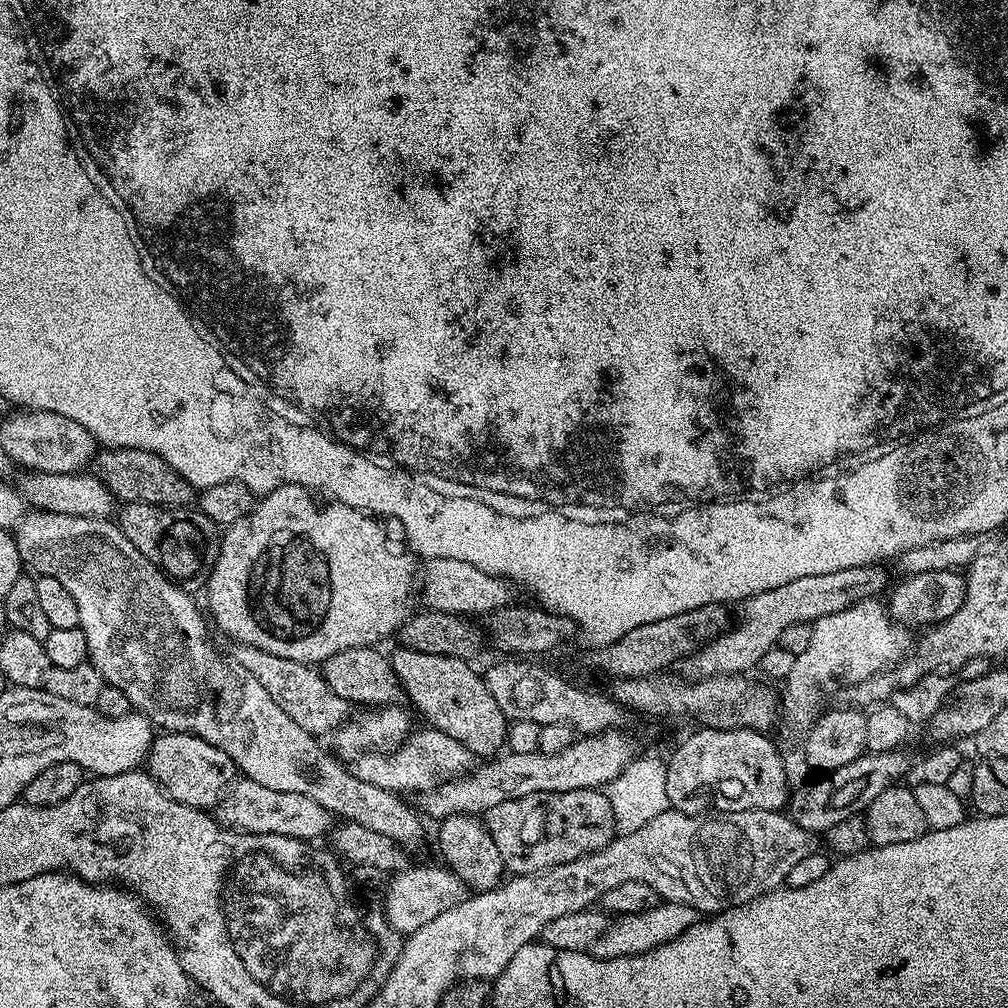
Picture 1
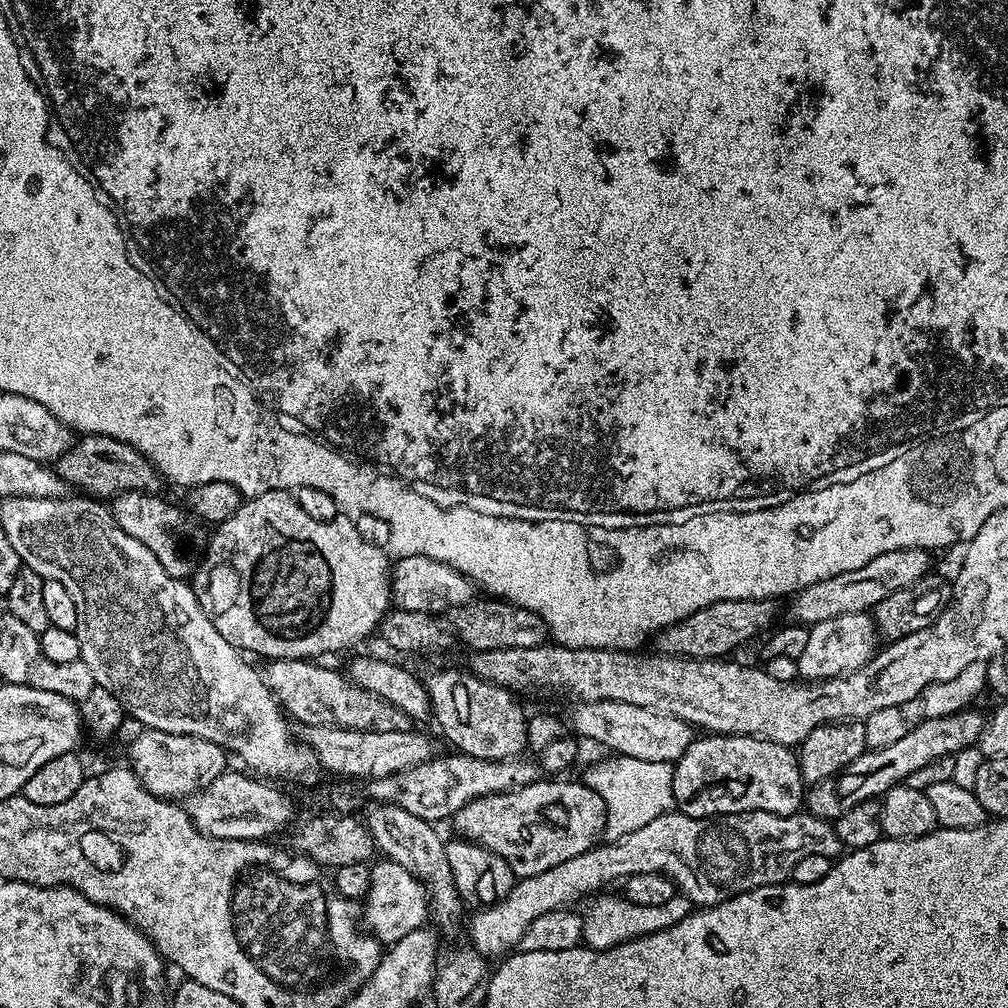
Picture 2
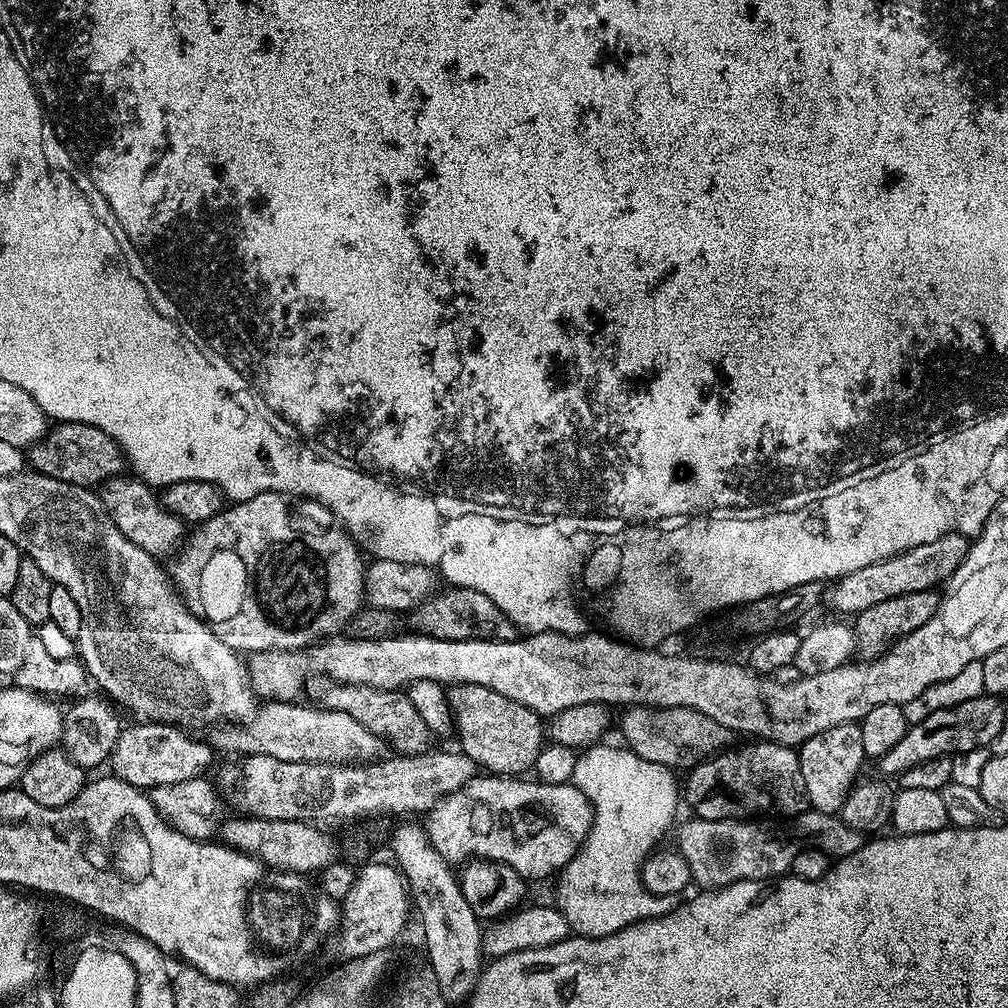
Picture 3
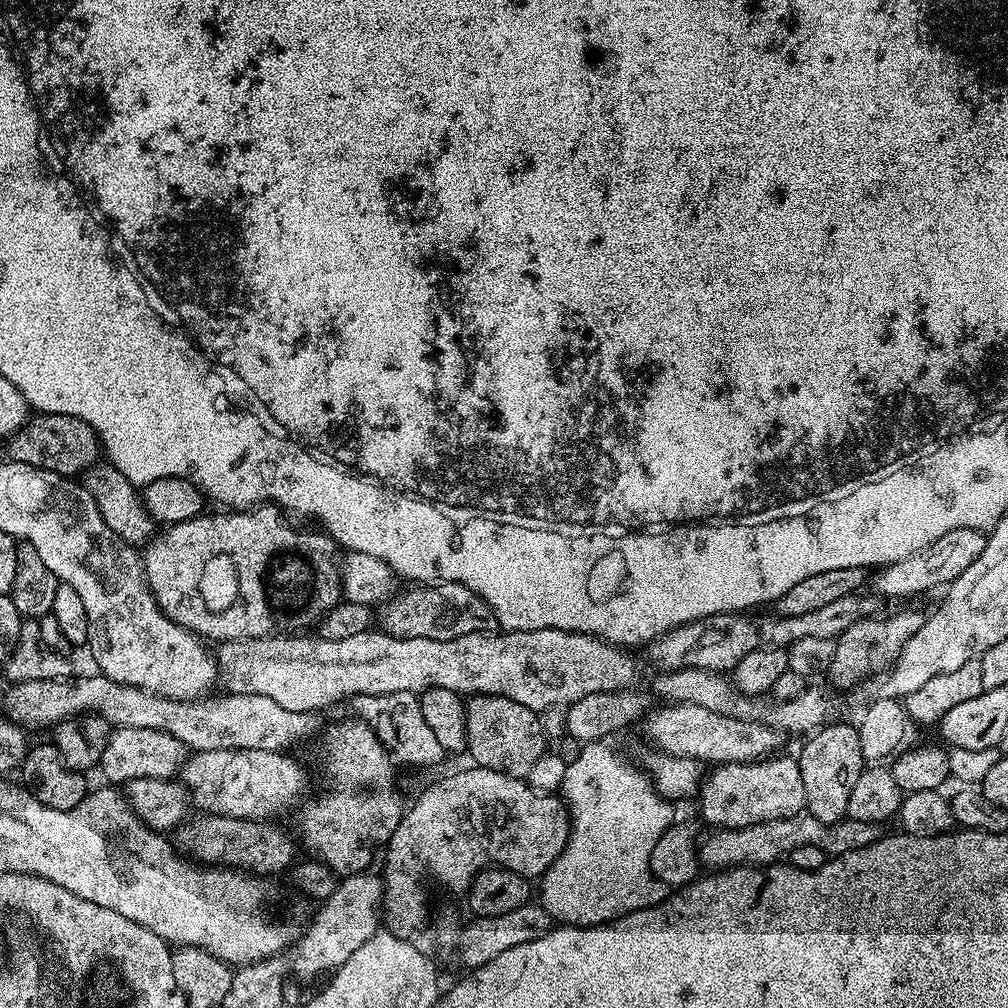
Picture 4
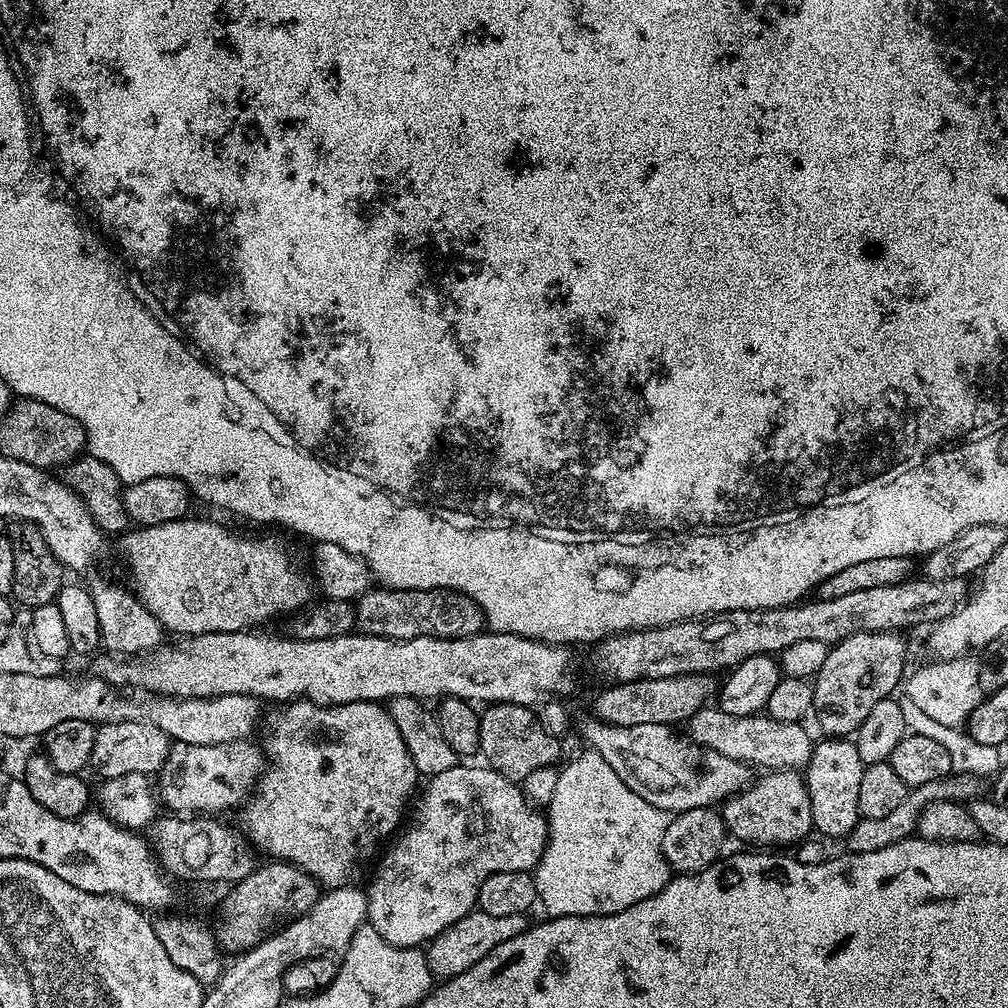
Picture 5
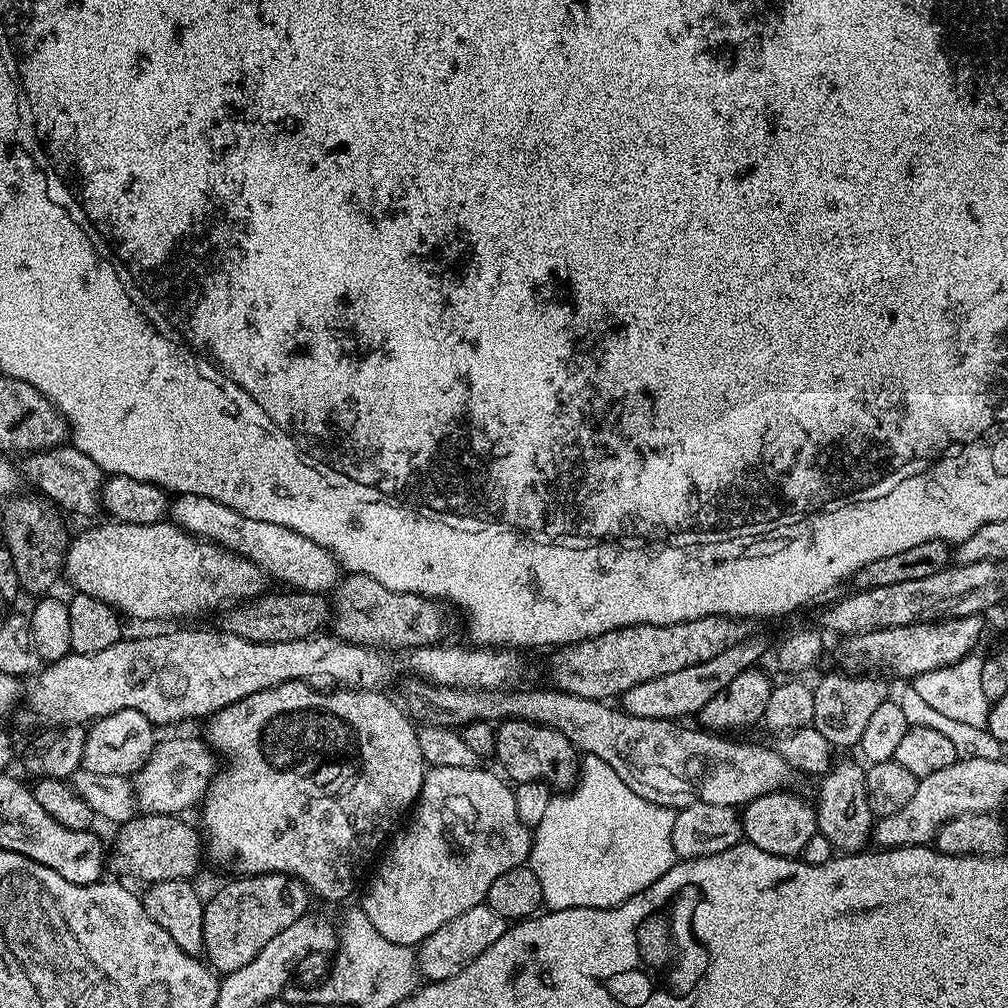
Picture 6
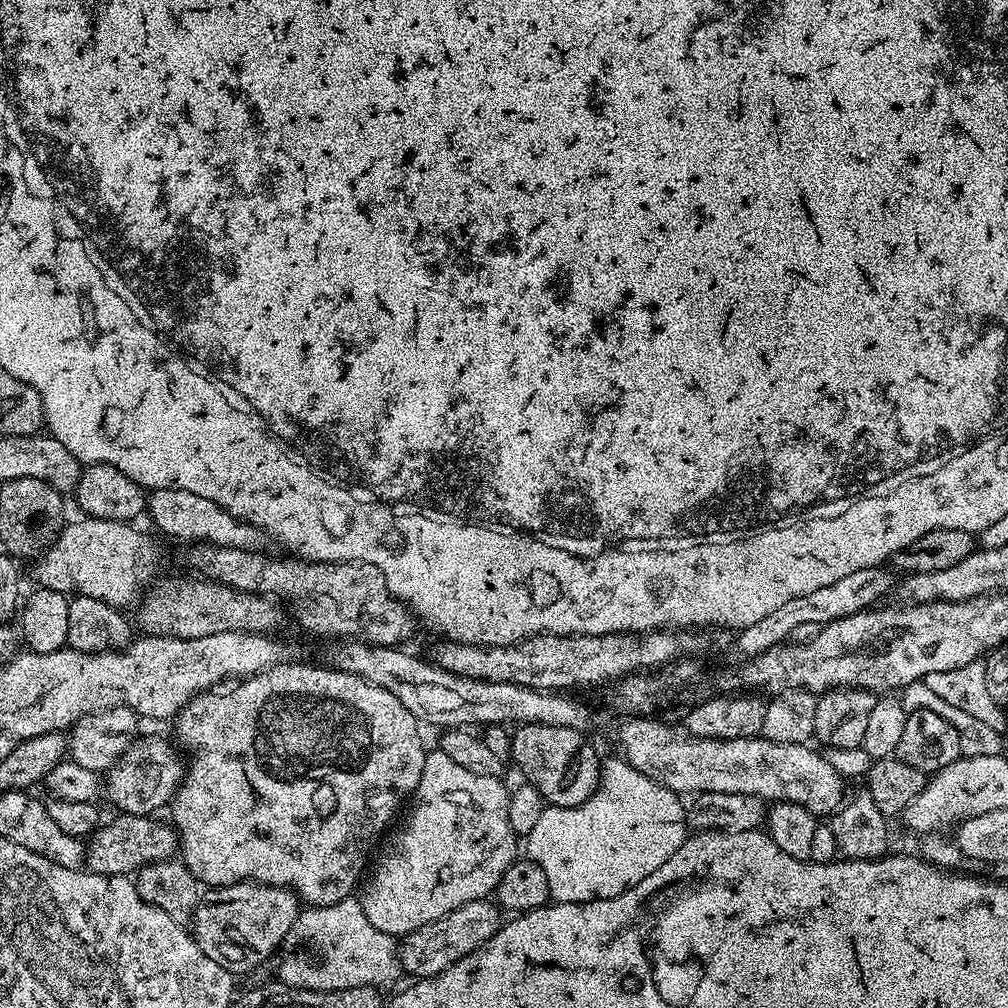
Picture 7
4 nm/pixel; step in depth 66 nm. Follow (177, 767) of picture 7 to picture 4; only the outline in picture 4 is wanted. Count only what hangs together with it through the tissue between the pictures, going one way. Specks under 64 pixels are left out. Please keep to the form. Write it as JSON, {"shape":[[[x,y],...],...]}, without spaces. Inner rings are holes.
{"shape":[[[253,748],[206,750],[189,755],[178,776],[190,793],[191,803],[195,807],[197,804],[201,813],[243,820],[268,820],[276,818],[272,816],[278,815],[286,808],[294,807],[295,809],[301,803],[299,800],[308,792],[308,772],[291,756],[274,750],[254,750]]]}

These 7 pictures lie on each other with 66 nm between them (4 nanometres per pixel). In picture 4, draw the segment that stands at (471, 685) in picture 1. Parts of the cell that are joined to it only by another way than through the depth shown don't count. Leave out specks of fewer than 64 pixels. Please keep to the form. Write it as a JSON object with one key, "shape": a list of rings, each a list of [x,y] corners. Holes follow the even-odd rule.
{"shape":[[[469,695],[464,708],[468,739],[466,752],[472,755],[471,763],[495,772],[505,772],[507,776],[527,777],[534,762],[538,762],[546,751],[541,717],[531,708],[522,706],[522,702],[514,702],[505,696]]]}

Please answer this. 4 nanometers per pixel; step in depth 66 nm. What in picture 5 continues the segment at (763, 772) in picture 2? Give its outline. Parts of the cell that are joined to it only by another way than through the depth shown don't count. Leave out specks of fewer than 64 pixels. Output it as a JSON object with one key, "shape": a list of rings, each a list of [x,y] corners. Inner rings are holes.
{"shape":[[[772,770],[767,774],[764,774],[764,777],[753,779],[752,783],[748,785],[747,788],[742,792],[736,793],[734,796],[728,797],[727,800],[723,801],[722,804],[722,815],[724,818],[724,827],[726,829],[727,835],[732,836],[736,840],[745,840],[746,843],[750,844],[748,846],[767,846],[772,850],[784,850],[784,848],[789,844],[789,846],[795,846],[800,843],[802,840],[807,840],[813,835],[814,829],[812,826],[812,815],[810,814],[810,794],[808,793],[808,785],[806,783],[805,777],[801,775],[799,771],[787,771],[787,770]]]}

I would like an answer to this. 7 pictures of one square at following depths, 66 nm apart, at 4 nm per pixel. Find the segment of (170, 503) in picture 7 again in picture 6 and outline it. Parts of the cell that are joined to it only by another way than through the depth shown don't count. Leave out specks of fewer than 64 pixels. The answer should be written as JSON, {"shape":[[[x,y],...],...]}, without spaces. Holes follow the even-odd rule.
{"shape":[[[194,494],[177,495],[170,504],[170,520],[191,536],[208,540],[254,562],[271,579],[273,576],[288,584],[284,586],[289,589],[328,594],[342,579],[342,565],[329,548],[310,542],[310,538],[302,538],[302,534],[286,526],[274,526],[274,522],[246,518],[246,514],[238,514],[238,510],[230,510],[230,506],[222,506],[222,502],[214,498],[202,498]]]}

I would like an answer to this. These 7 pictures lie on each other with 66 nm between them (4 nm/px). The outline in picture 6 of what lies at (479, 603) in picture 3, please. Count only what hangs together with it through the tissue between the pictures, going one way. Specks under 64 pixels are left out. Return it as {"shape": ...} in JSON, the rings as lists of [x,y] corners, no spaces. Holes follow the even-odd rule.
{"shape":[[[348,574],[336,585],[331,597],[330,628],[337,640],[361,644],[364,648],[426,648],[439,645],[445,639],[443,636],[448,628],[448,616],[444,608],[441,601],[429,600],[427,596],[386,590],[386,586],[382,586],[382,582],[374,582],[374,578]]]}

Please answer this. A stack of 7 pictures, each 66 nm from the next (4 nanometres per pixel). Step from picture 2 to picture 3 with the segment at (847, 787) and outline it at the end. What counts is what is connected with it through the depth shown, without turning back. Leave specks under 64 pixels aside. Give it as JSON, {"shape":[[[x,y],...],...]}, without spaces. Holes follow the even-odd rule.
{"shape":[[[985,694],[978,698],[970,698],[960,705],[930,713],[928,717],[908,727],[901,740],[875,761],[877,770],[881,772],[879,775],[884,778],[898,778],[906,770],[910,770],[910,766],[930,762],[930,758],[955,757],[975,748],[987,749],[998,730],[1002,730],[1002,722],[1006,718],[1004,704],[1003,699]]]}

